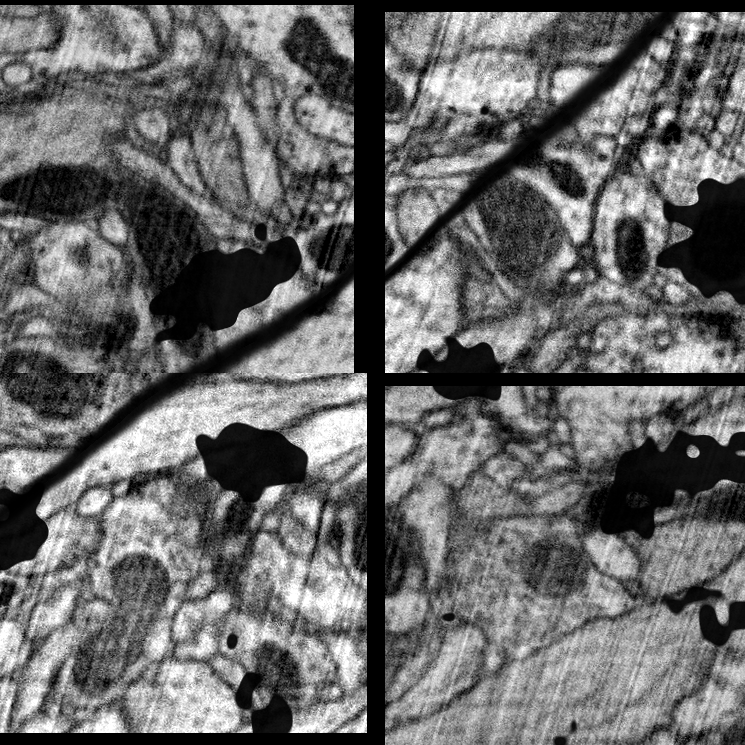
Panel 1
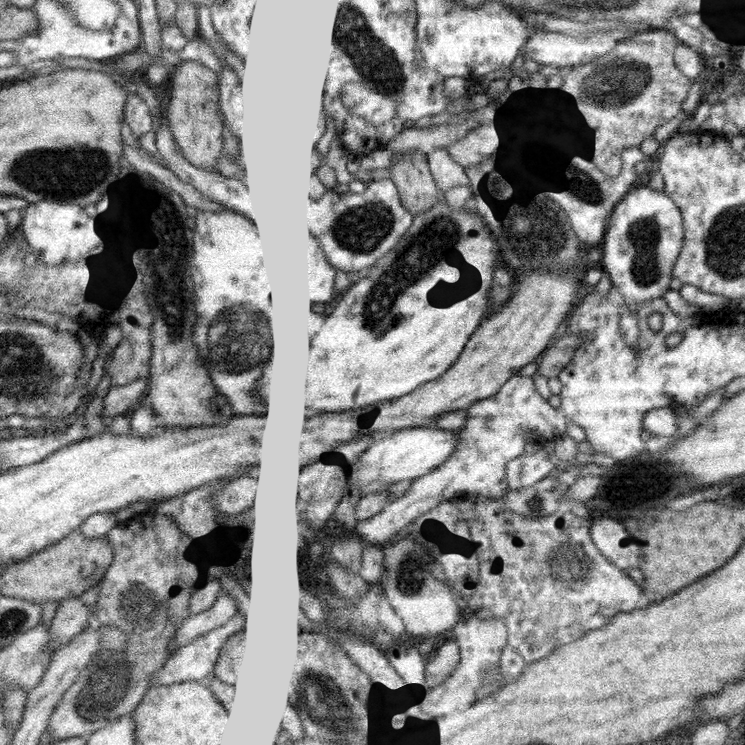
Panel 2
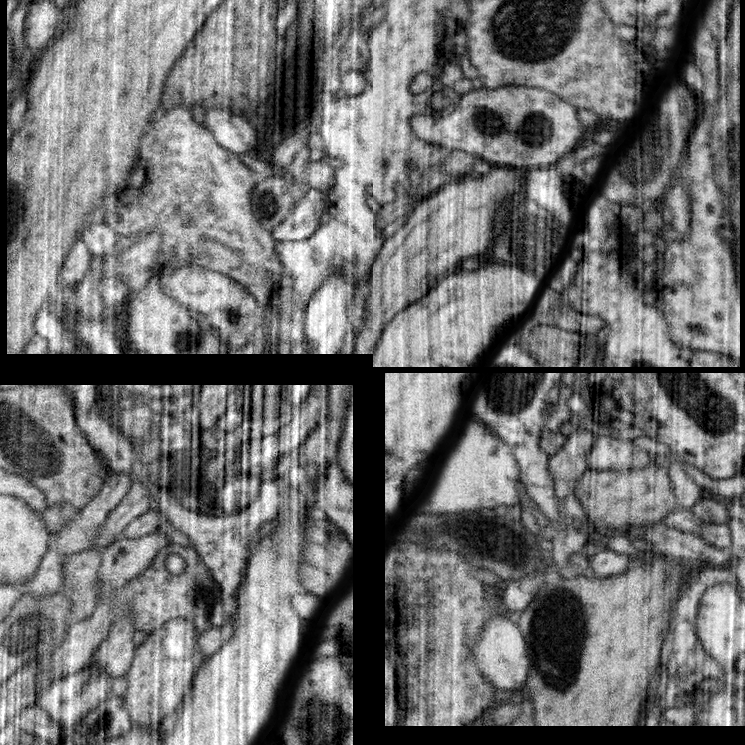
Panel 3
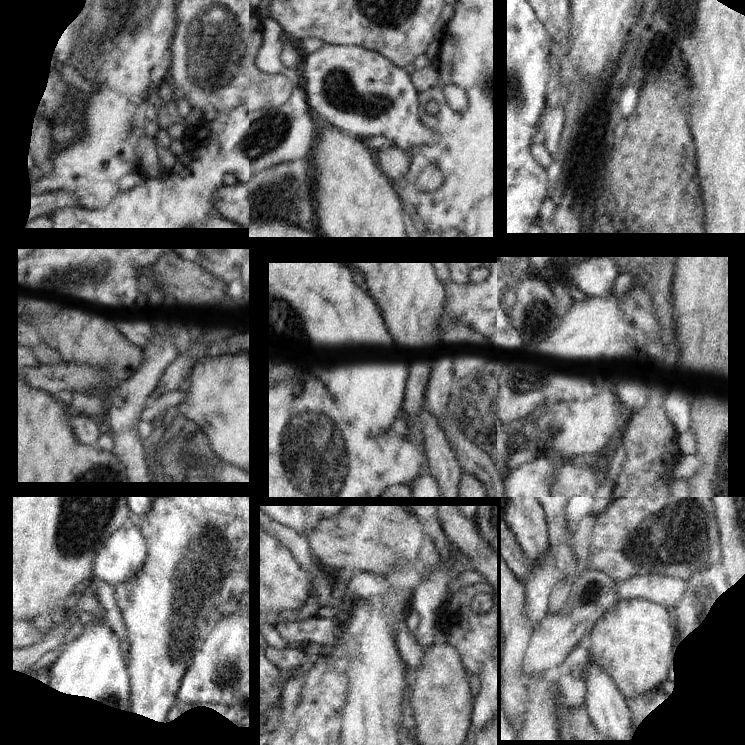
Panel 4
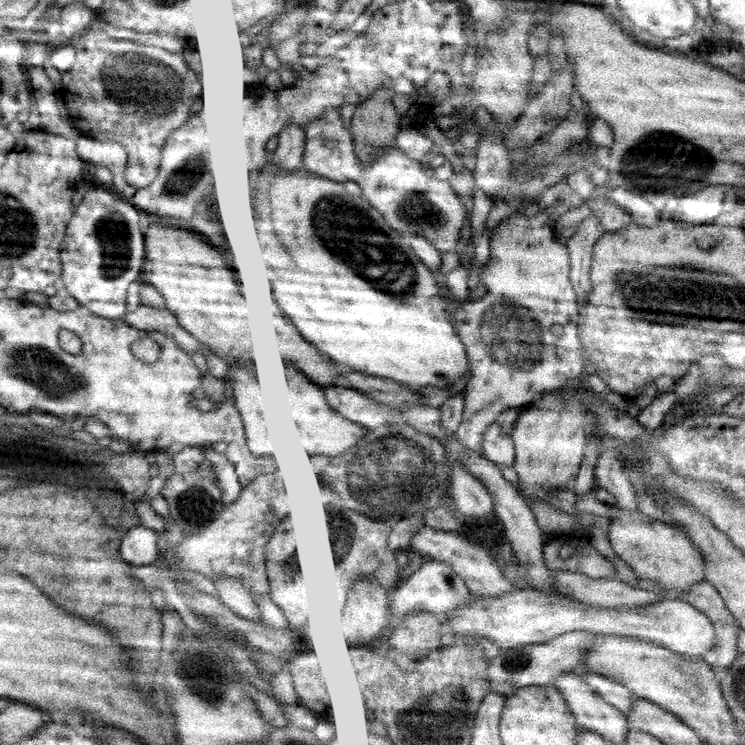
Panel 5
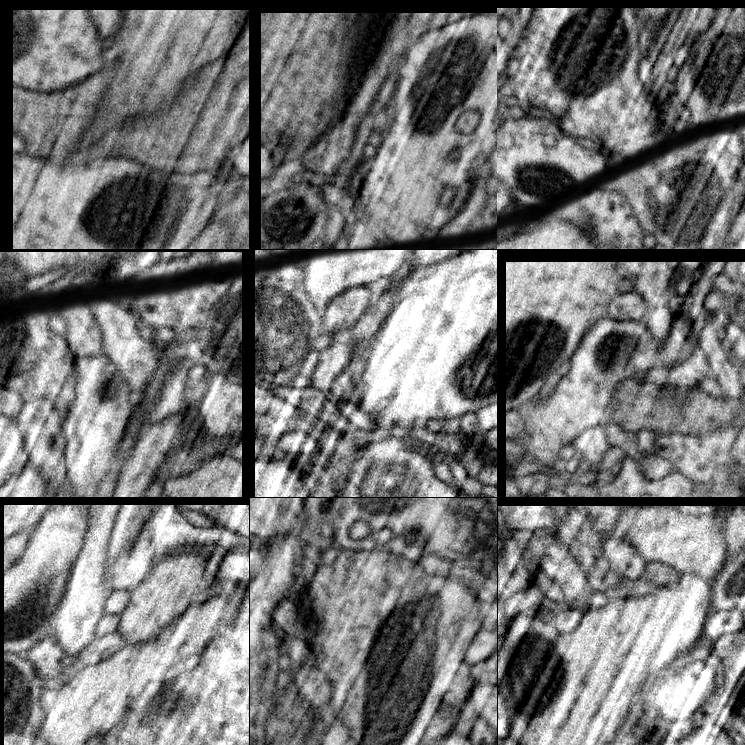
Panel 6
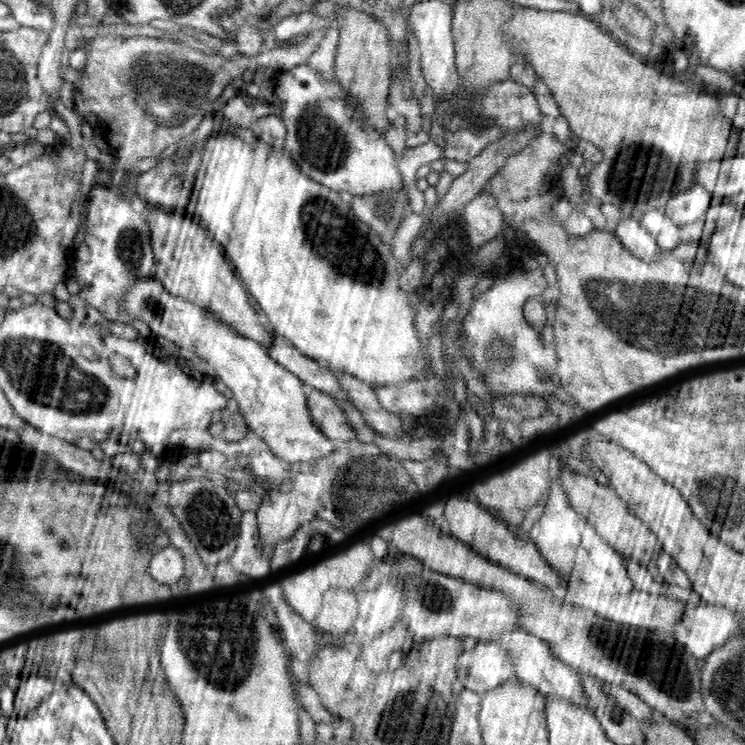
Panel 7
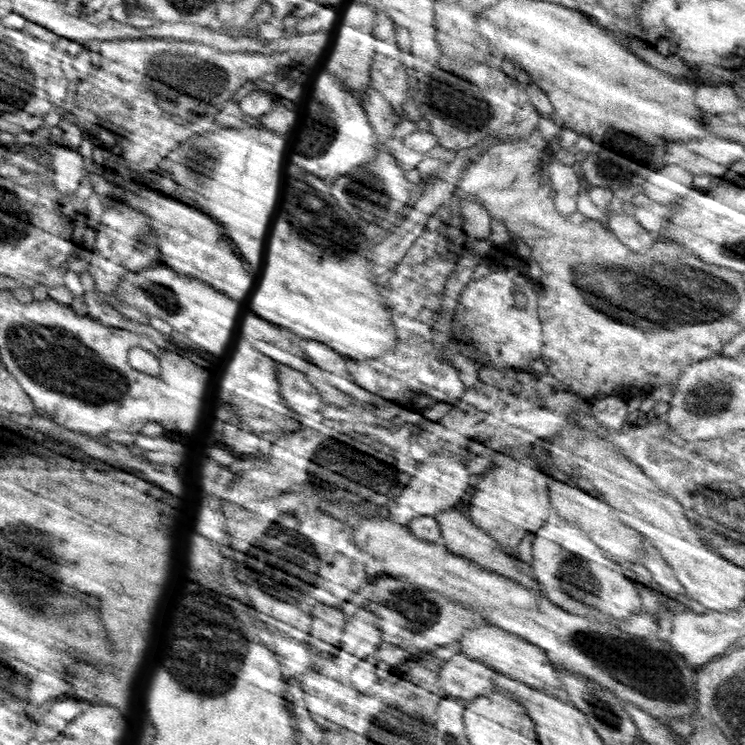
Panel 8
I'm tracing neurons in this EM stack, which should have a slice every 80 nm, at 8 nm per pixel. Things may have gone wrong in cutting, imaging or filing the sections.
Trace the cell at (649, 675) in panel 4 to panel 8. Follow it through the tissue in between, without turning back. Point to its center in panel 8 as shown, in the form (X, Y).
(496, 727)

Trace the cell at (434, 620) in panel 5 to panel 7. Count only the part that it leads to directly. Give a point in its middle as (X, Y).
(375, 654)

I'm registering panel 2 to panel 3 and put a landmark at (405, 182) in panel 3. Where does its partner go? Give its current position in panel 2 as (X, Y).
(578, 353)

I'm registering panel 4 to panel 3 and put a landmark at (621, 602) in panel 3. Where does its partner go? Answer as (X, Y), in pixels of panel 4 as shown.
(50, 458)

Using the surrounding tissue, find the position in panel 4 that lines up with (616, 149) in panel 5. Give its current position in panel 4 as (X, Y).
(98, 452)

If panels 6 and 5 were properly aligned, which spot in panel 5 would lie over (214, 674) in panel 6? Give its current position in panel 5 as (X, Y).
(712, 479)

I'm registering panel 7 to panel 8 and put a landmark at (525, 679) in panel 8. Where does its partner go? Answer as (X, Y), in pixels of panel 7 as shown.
(532, 672)

